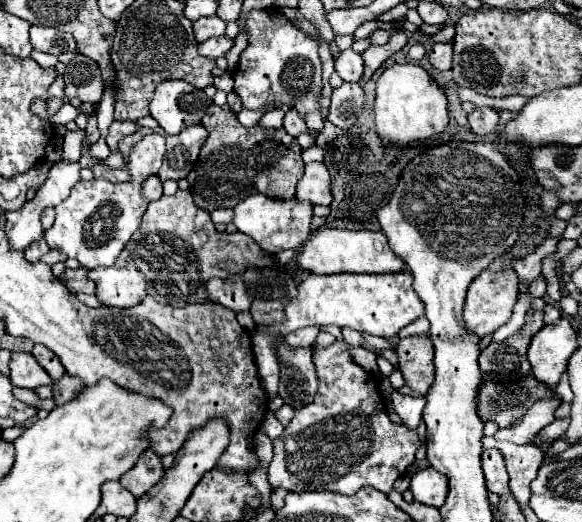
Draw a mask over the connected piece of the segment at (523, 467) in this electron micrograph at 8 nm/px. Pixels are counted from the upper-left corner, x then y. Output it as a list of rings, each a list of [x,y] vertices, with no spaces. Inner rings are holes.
[[[494,436],[484,438],[484,448],[498,448],[502,452],[510,474],[510,490],[520,506],[528,504],[530,482],[536,478],[536,472],[542,466],[544,452],[530,444],[516,446],[510,442],[500,442]]]

